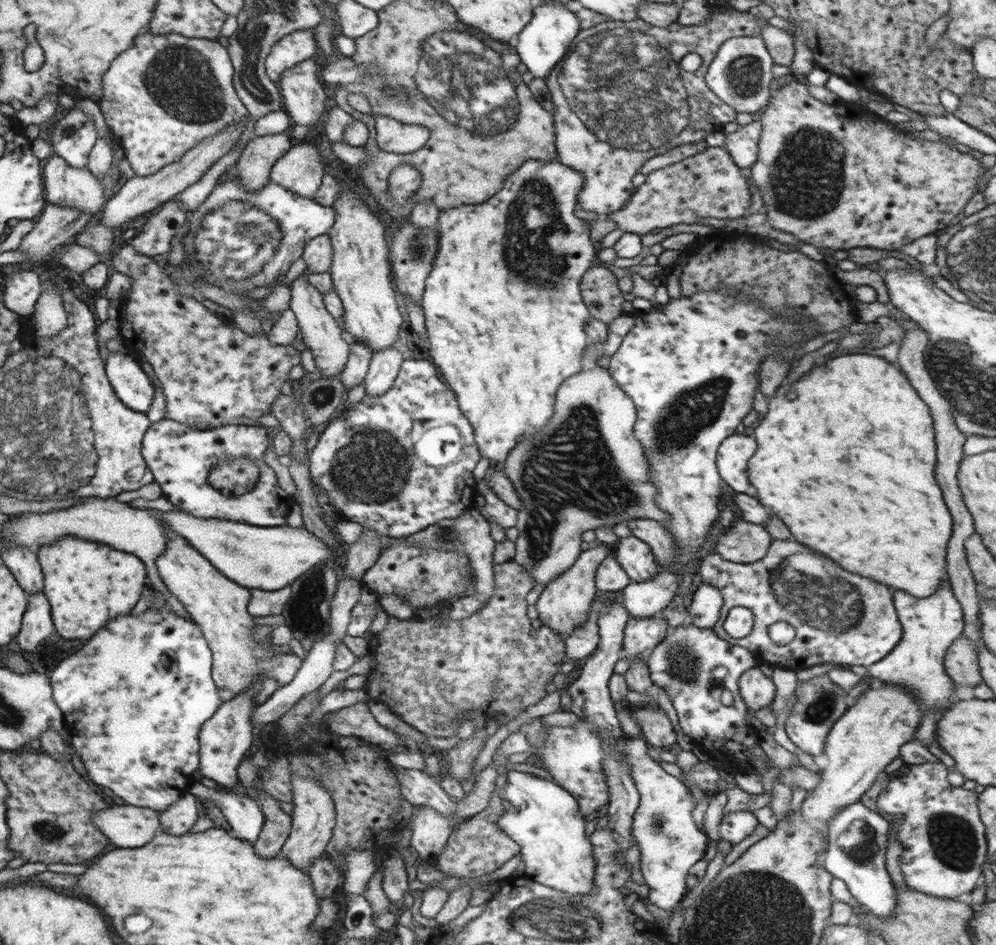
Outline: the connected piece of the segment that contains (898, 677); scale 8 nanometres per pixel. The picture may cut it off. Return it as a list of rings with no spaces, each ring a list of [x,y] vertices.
[[[942,581],[938,590],[933,595],[924,598],[914,598],[902,590],[894,592],[893,603],[897,617],[903,628],[902,640],[898,646],[890,651],[882,660],[871,664],[868,669],[868,676],[871,676],[875,683],[886,683],[891,685],[902,685],[911,693],[914,693],[921,700],[923,710],[938,708],[940,712],[948,710],[952,704],[956,704],[960,698],[956,696],[956,686],[946,674],[944,668],[944,657],[946,651],[954,640],[958,640],[963,634],[963,608],[951,588],[951,582]]]

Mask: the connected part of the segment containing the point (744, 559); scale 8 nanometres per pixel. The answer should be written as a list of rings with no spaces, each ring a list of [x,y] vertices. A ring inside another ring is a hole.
[[[741,519],[720,533],[715,542],[715,552],[724,560],[750,564],[766,556],[772,540],[763,525]]]

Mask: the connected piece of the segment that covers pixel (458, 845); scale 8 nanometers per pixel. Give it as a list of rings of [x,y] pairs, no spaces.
[[[507,773],[499,774],[495,780],[495,790],[488,802],[488,808],[484,808],[473,817],[462,821],[450,835],[444,852],[434,862],[436,870],[448,875],[448,877],[462,877],[462,879],[475,879],[483,875],[490,875],[499,870],[503,864],[519,854],[519,846],[510,839],[497,825],[499,816],[508,811],[508,804],[504,797],[500,796],[498,789],[502,790],[507,781]]]

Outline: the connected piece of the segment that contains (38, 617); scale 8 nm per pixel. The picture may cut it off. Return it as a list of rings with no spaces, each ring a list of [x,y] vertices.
[[[42,592],[30,594],[30,612],[26,612],[26,624],[22,624],[22,636],[16,642],[22,650],[34,652],[52,632],[54,626],[46,596]]]

